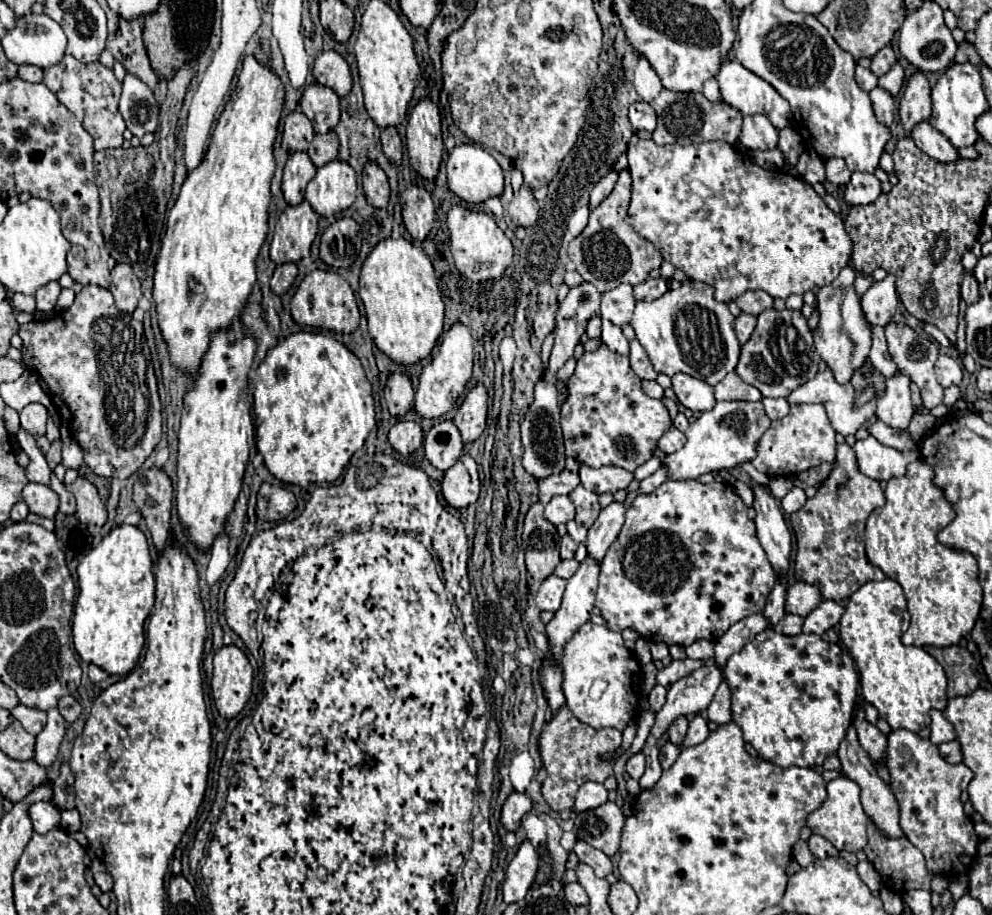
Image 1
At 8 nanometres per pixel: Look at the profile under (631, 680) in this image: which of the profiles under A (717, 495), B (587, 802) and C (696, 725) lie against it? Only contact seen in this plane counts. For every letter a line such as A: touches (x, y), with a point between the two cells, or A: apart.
A: touches (611, 629)
B: apart
C: apart

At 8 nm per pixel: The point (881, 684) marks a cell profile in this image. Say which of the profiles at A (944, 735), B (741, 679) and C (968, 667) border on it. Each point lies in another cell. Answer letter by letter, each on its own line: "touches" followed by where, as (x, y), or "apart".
A: touches (930, 716)
B: touches (854, 666)
C: touches (942, 667)

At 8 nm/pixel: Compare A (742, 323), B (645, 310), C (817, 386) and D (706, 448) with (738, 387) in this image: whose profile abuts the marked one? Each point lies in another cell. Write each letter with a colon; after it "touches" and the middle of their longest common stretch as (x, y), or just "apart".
A: apart
B: touches (724, 377)
C: apart
D: touches (739, 400)

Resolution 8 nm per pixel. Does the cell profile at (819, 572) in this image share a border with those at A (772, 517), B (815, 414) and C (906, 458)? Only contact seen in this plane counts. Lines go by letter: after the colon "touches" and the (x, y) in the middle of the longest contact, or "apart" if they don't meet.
A: touches (792, 537)
B: touches (835, 453)
C: touches (860, 469)

